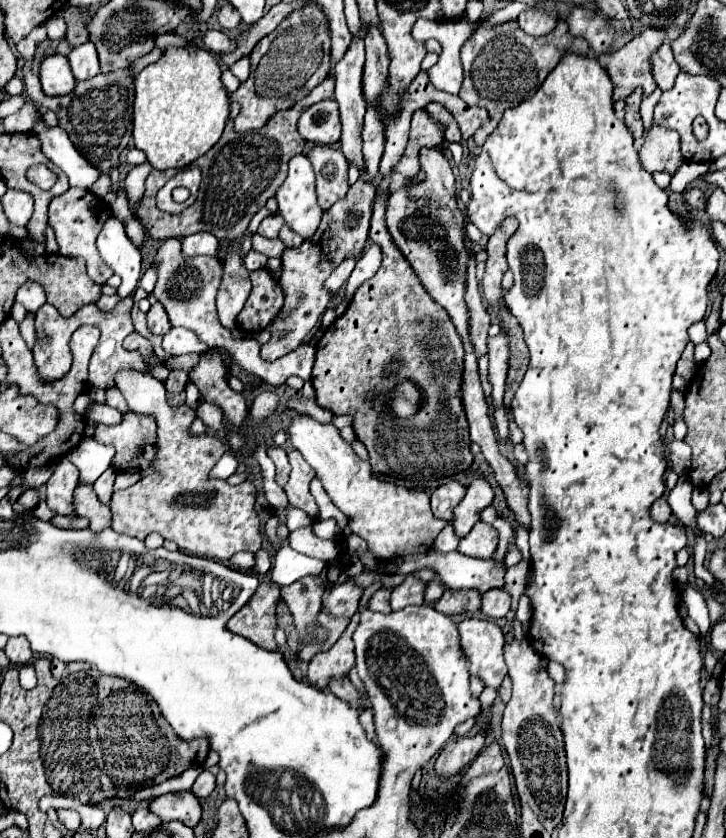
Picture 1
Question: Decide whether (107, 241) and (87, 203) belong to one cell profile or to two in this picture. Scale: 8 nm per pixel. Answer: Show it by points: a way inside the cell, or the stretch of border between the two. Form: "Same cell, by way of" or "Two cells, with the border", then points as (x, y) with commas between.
Two cells, with the border (112, 214), (105, 221), (104, 227), (97, 237), (96, 246), (99, 250), (99, 255), (111, 267), (114, 274)

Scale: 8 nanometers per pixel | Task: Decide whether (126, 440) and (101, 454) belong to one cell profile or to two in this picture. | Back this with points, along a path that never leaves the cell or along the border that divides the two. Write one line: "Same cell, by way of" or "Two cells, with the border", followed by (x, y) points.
Two cells, with the border (93, 437), (98, 443), (112, 445), (115, 448), (116, 453), (112, 459), (111, 466)

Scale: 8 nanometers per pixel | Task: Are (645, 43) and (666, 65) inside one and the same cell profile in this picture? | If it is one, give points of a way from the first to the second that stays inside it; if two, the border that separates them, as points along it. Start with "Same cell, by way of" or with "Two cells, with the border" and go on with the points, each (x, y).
Two cells, with the border (658, 88), (657, 82), (655, 81), (652, 72), (652, 56), (653, 53), (657, 51), (657, 49), (661, 47), (661, 45), (667, 39)

